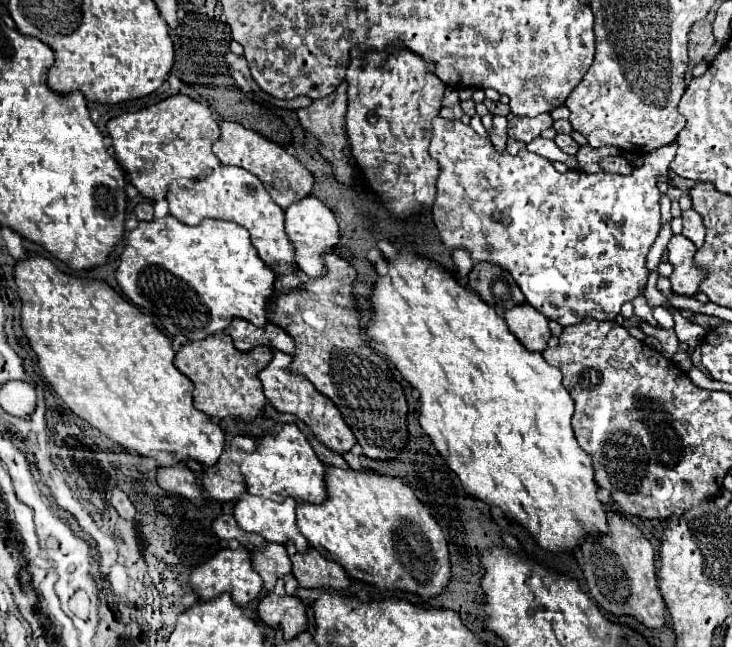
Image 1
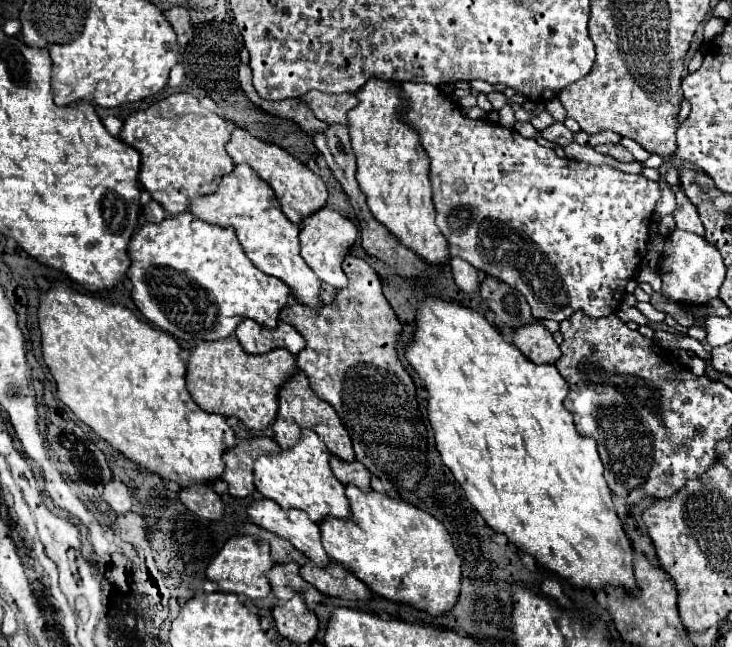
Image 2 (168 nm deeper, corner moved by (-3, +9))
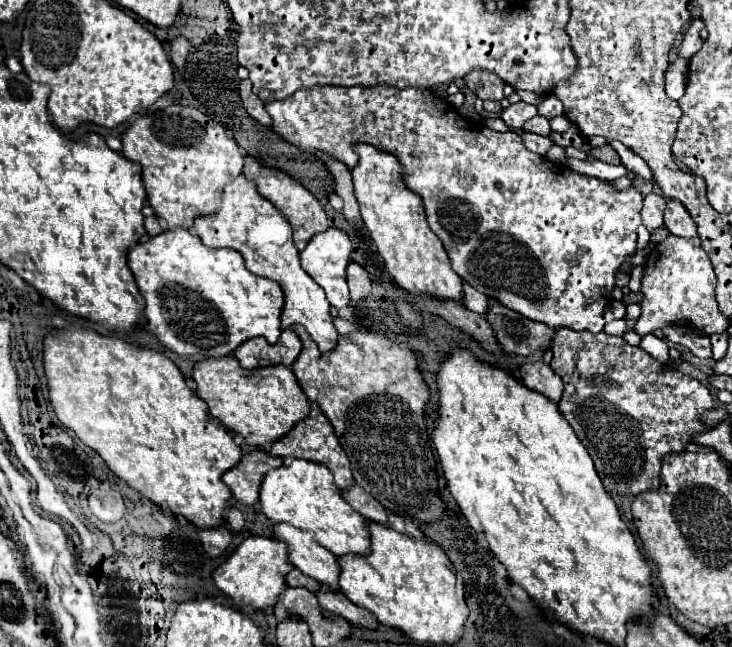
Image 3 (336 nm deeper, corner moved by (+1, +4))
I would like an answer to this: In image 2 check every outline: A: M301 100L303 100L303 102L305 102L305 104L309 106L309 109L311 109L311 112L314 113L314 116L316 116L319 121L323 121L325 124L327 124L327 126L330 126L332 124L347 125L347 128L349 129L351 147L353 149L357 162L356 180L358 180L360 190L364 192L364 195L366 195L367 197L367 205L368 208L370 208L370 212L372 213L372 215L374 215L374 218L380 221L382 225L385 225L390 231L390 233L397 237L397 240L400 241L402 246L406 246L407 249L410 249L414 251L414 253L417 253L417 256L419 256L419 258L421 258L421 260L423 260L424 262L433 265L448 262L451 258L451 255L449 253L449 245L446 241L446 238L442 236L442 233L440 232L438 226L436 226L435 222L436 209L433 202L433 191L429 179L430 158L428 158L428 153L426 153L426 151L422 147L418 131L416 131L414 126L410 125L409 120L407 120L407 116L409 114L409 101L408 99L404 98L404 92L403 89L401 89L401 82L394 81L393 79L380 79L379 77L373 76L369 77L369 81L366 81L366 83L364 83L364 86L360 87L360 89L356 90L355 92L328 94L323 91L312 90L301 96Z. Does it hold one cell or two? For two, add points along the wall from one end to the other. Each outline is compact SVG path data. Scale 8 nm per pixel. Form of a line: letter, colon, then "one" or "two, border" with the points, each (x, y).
A: two, border (353, 92), (356, 104), (346, 113), (347, 124)

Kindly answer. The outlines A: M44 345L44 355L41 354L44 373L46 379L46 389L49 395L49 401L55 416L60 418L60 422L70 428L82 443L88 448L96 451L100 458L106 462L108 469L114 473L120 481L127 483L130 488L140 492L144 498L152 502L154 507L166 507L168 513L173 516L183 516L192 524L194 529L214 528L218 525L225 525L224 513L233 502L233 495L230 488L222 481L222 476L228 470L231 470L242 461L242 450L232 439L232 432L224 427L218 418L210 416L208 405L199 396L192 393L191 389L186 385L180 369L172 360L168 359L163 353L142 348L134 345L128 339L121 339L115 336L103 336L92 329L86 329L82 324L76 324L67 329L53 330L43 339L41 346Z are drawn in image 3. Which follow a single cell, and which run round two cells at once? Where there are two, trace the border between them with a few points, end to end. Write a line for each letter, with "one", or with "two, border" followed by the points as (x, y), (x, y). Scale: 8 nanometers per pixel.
A: one

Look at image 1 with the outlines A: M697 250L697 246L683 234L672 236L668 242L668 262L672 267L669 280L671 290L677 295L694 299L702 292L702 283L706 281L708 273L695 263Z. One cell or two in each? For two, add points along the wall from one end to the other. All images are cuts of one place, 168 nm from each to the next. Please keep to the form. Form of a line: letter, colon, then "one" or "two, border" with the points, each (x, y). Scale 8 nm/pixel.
A: one

